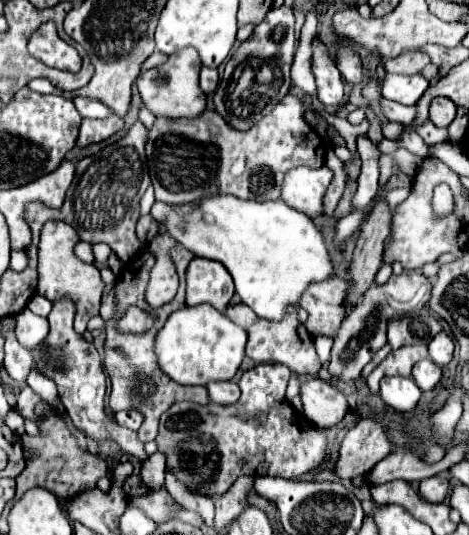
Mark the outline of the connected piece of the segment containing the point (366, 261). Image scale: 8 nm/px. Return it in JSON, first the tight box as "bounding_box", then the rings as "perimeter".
{"bounding_box":[351,171,411,303],"perimeter":[[[397,171],[395,175],[391,175],[391,179],[383,185],[381,193],[379,193],[379,199],[375,201],[373,209],[367,213],[365,221],[361,223],[359,227],[359,237],[357,237],[357,249],[353,251],[353,265],[351,265],[351,279],[353,279],[353,289],[357,289],[357,303],[361,301],[363,293],[369,289],[369,285],[373,283],[375,279],[375,273],[379,271],[381,267],[381,253],[383,253],[383,243],[385,239],[389,237],[389,225],[391,225],[391,209],[387,205],[387,193],[395,187],[407,187],[411,183],[410,179],[407,179],[405,173]]]}

